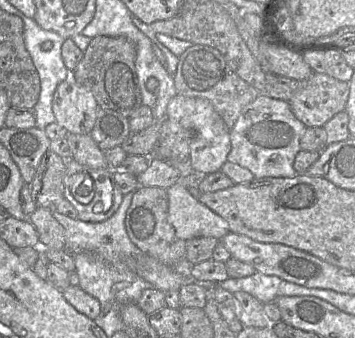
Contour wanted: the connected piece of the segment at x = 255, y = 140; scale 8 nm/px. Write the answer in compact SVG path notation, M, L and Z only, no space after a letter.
M260 94L245 106L230 130L231 151L227 161L247 168L257 178L294 177L296 154L306 126L293 114L288 101Z

